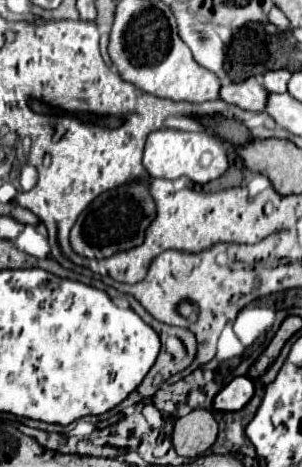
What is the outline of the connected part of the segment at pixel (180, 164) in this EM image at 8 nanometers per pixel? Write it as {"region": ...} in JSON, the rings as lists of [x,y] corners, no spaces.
{"region":[[[161,128],[147,136],[143,168],[151,178],[177,180],[181,176],[187,176],[197,184],[207,184],[211,180],[217,180],[221,174],[225,174],[225,170],[229,168],[229,156],[227,156],[227,148],[215,134]]]}

